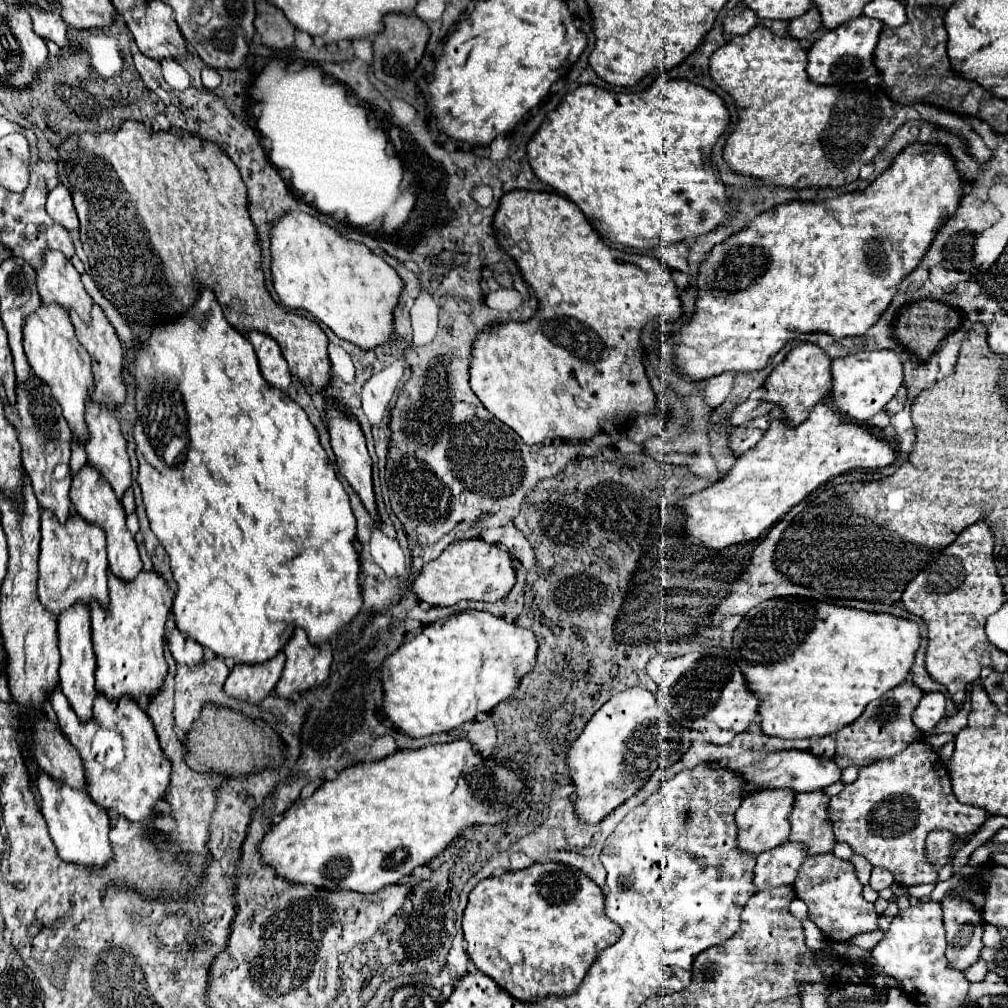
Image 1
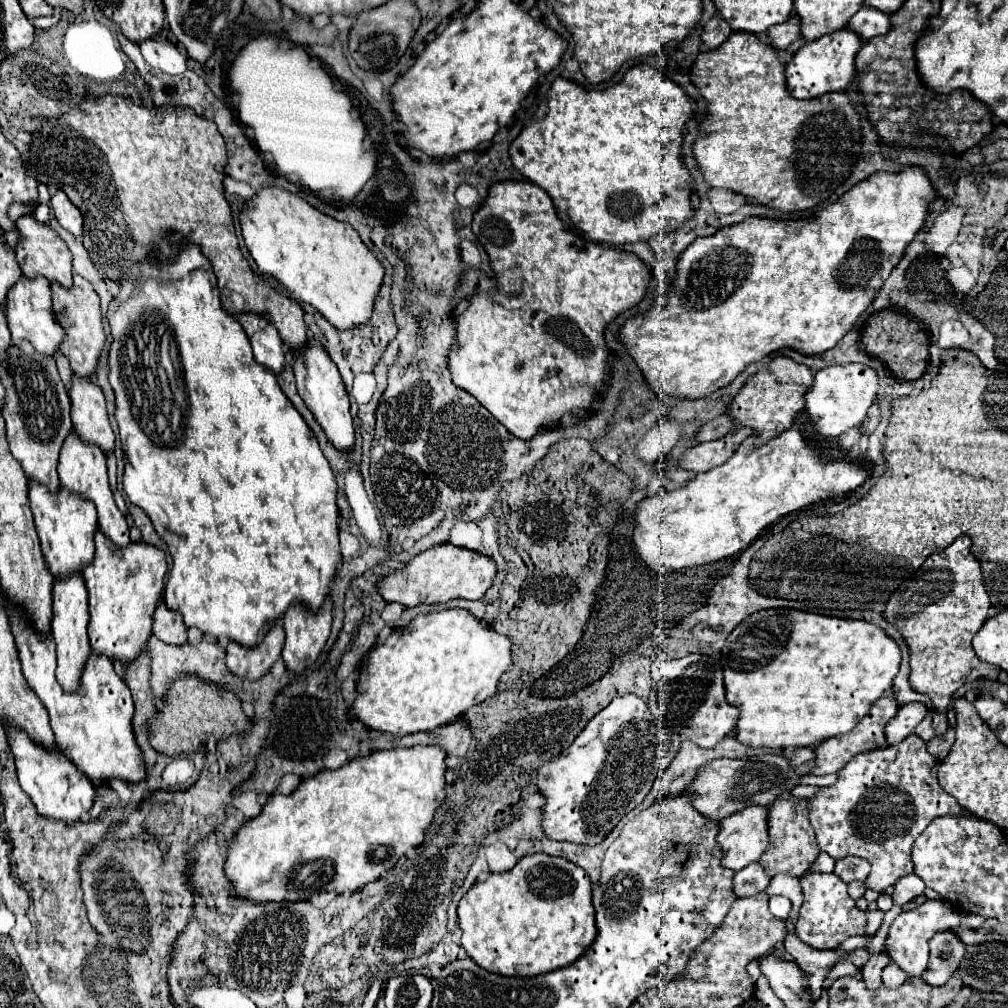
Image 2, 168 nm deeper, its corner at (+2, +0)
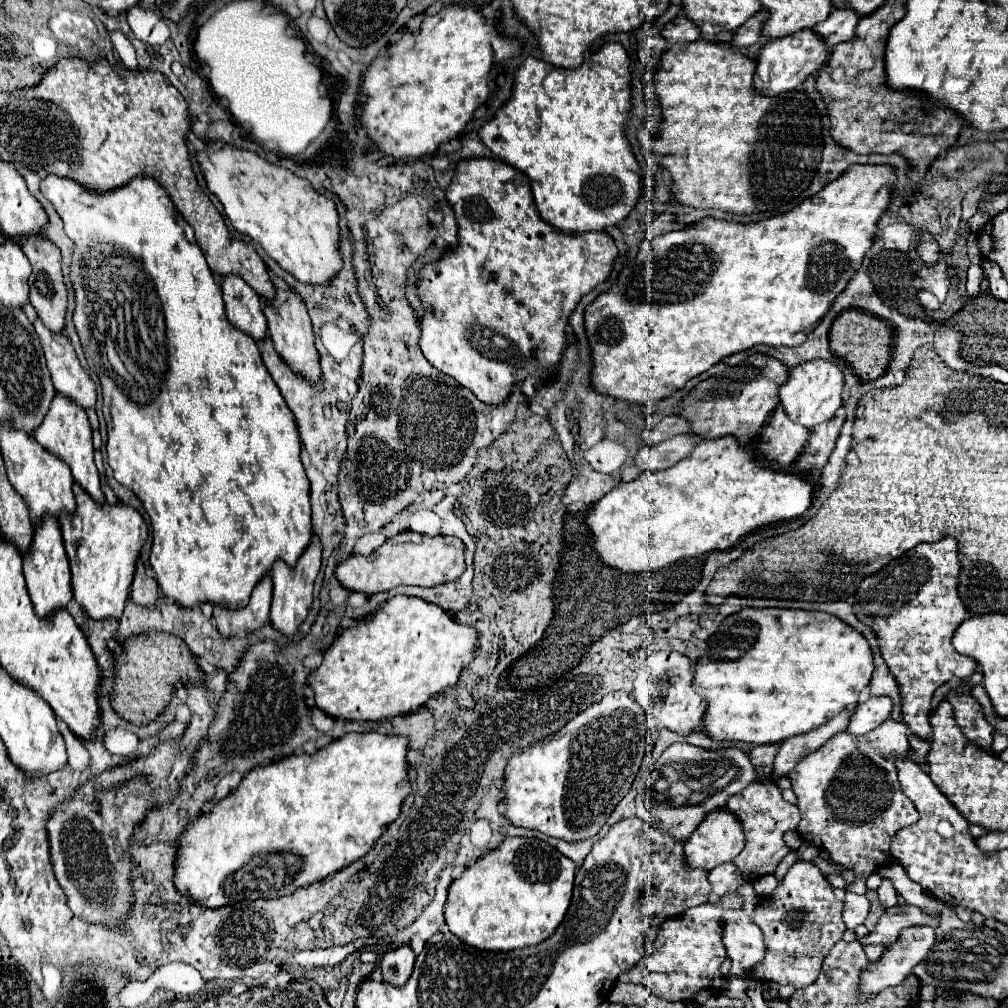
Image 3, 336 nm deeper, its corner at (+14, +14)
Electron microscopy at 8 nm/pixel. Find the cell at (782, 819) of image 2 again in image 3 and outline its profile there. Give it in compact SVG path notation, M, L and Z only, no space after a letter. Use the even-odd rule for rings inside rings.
M759 778L759 780L751 782L743 792L731 796L725 802L725 810L735 814L735 818L741 822L743 832L745 832L745 848L733 860L733 864L741 870L743 878L747 882L753 882L759 876L773 874L777 864L791 852L783 842L783 834L787 830L797 828L797 824L799 824L797 806L783 800L783 796L781 796L781 792L779 792L779 788L775 786L773 780Z

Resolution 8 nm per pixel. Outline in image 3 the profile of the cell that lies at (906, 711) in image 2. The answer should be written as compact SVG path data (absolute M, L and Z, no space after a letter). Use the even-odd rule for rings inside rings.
M887 696L869 698L867 702L859 702L847 724L847 732L853 736L863 736L865 732L871 732L873 728L881 726L889 718L891 706L893 702Z

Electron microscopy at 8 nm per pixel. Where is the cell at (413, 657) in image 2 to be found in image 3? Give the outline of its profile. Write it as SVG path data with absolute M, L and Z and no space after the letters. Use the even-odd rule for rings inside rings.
M393 596L373 614L361 618L355 626L343 630L323 652L323 664L307 676L307 686L315 694L315 706L331 718L345 720L381 720L407 714L423 706L429 698L457 684L465 664L477 650L477 632L471 626L457 624L451 614L435 604L411 596Z

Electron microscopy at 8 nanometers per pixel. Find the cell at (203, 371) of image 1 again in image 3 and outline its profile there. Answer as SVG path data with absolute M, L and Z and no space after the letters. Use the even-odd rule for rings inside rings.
M49 174L41 182L41 192L53 204L53 208L57 210L57 214L63 220L65 234L73 240L71 270L69 270L69 278L71 278L73 292L75 292L73 324L75 324L79 340L83 344L87 364L97 374L97 378L101 382L103 416L107 420L107 432L109 432L109 438L107 438L107 456L109 458L107 460L115 472L115 480L121 482L123 486L131 488L137 494L137 498L143 502L145 512L149 514L149 520L153 526L149 566L157 574L157 582L163 590L163 596L173 598L181 606L195 606L195 604L211 602L211 604L221 604L227 608L243 608L249 602L253 586L261 580L261 576L265 576L271 570L273 562L281 558L287 564L295 564L301 556L301 550L305 550L311 540L311 502L309 502L309 484L311 482L309 482L309 478L303 470L301 458L299 458L301 444L299 444L299 430L297 430L297 422L293 418L293 412L287 408L287 404L285 404L277 384L269 376L267 368L263 368L263 360L261 360L255 340L249 334L237 330L235 326L233 326L233 334L231 334L231 324L225 316L221 288L215 282L201 248L197 246L197 240L193 236L193 228L177 212L169 194L155 178L137 176L121 188L107 190L107 192L93 192L71 178L61 178L61 176ZM107 246L119 248L121 252L125 252L123 254L125 258L141 260L143 272L149 276L147 284L139 282L139 286L111 286L111 282L101 284L99 280L89 280L89 276L87 276L89 264L95 264L95 262L105 264L107 262L107 256L105 256ZM119 300L121 300L121 306L125 302L125 310L123 310L125 322L117 322ZM121 324L125 328L125 342L123 340L119 342Z

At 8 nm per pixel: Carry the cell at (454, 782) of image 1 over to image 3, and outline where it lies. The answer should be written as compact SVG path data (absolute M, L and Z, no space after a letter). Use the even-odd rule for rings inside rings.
M349 732L349 734L333 740L331 744L319 748L315 754L299 754L299 756L291 754L287 758L271 762L269 766L253 768L249 774L243 776L243 780L239 782L239 786L235 790L231 790L225 798L217 800L211 806L209 812L203 812L197 820L187 824L187 828L179 834L179 838L175 842L175 846L177 846L177 860L175 860L175 874L173 874L175 888L181 894L187 890L191 902L195 902L199 906L221 908L221 906L237 904L237 902L243 902L243 900L287 896L287 894L293 894L301 886L315 884L321 878L325 878L329 874L335 874L337 870L349 866L351 862L365 856L373 848L375 840L383 834L385 826L391 824L393 820L397 820L397 816L401 814L401 802L411 792L411 786L407 782L405 754L407 754L407 738L405 736L385 736L385 734L377 734L377 732L363 732L363 734Z

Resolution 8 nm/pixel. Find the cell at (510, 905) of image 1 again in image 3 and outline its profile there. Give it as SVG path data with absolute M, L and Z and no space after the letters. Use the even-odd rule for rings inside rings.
M505 838L449 886L445 922L469 946L507 952L545 940L565 918L575 864L537 838Z

